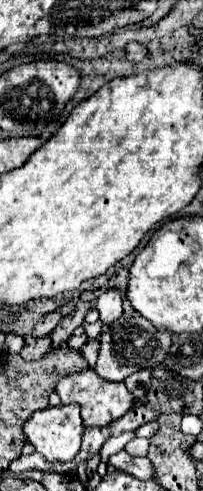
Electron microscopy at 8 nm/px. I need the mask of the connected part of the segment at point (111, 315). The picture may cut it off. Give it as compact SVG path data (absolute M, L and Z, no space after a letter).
M110 289L104 291L98 299L96 299L96 309L100 311L100 321L102 323L112 323L122 315L122 299L120 299L120 291L118 289Z

